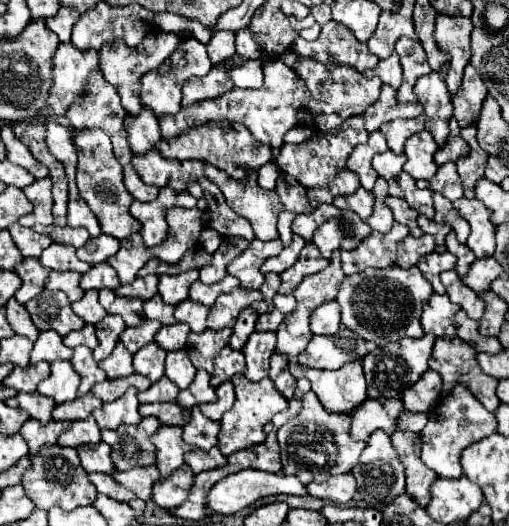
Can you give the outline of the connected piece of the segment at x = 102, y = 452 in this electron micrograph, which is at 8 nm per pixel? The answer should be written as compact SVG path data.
M85 443L79 445L77 451L87 473L113 473L115 465L111 461L111 447L107 443Z

